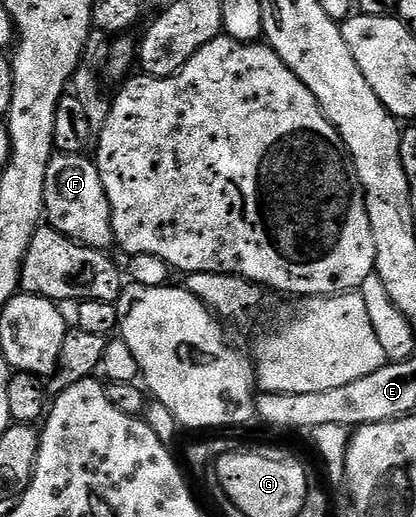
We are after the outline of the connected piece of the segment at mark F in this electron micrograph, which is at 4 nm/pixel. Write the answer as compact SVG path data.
M57 153L50 160L44 189L47 225L68 238L95 250L107 251L113 245L112 209L95 161L84 154Z

